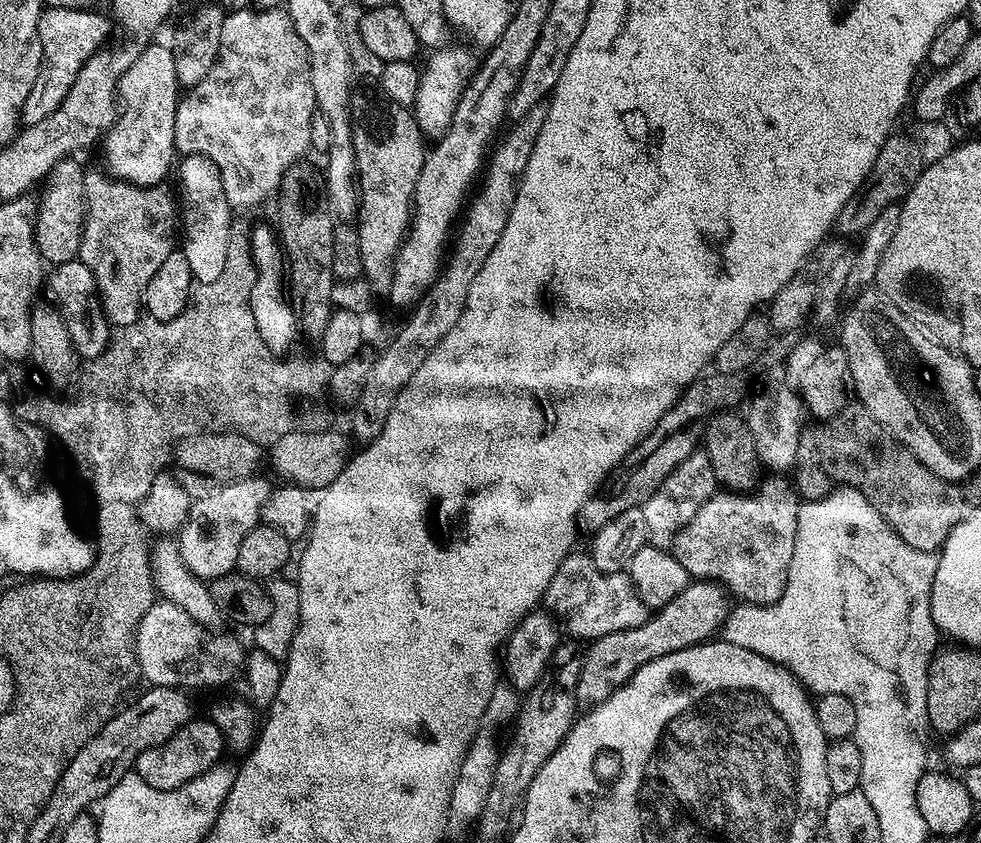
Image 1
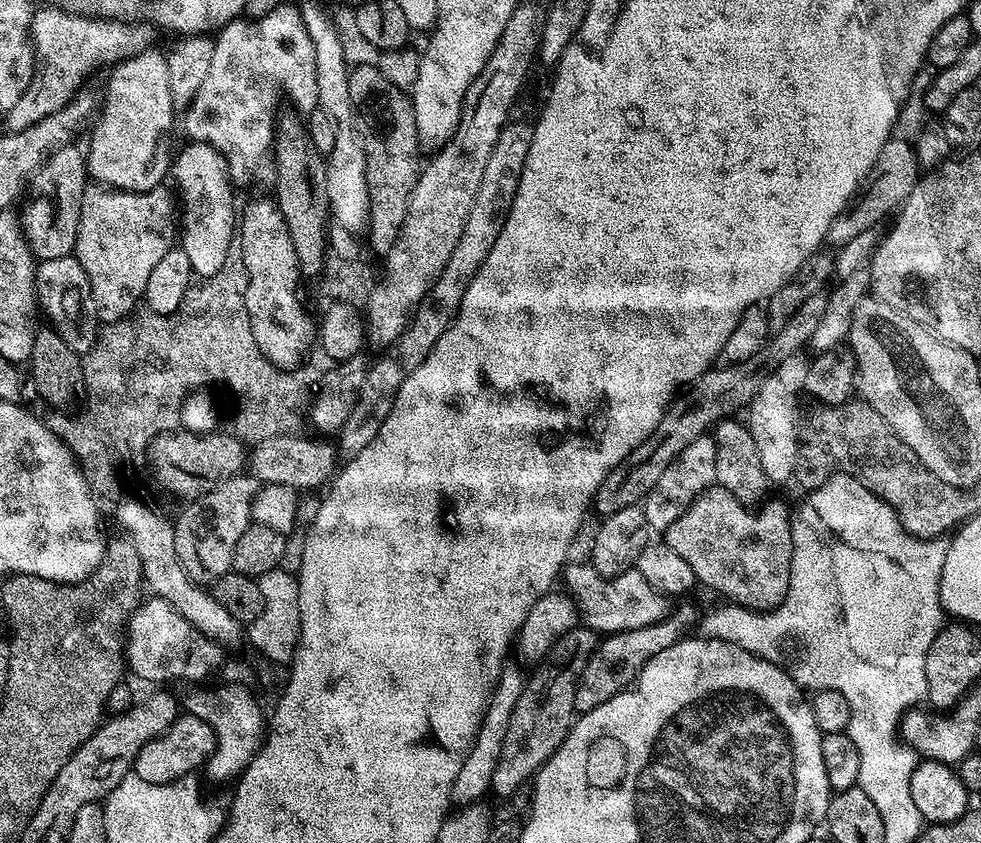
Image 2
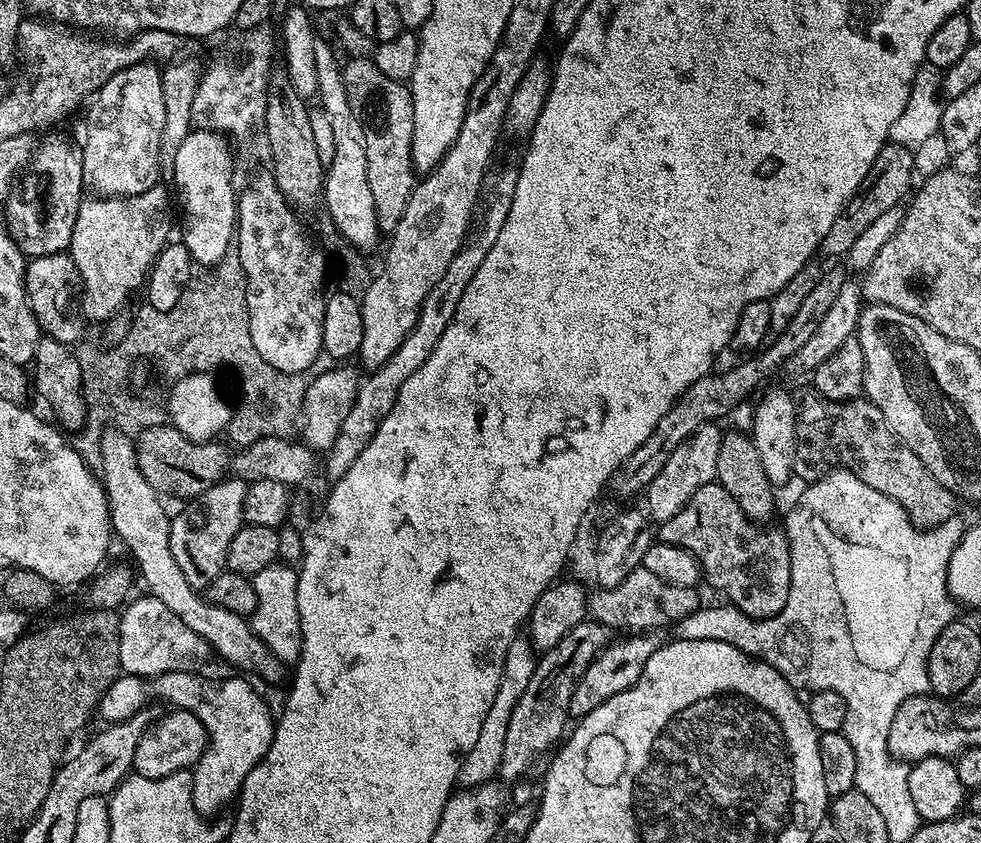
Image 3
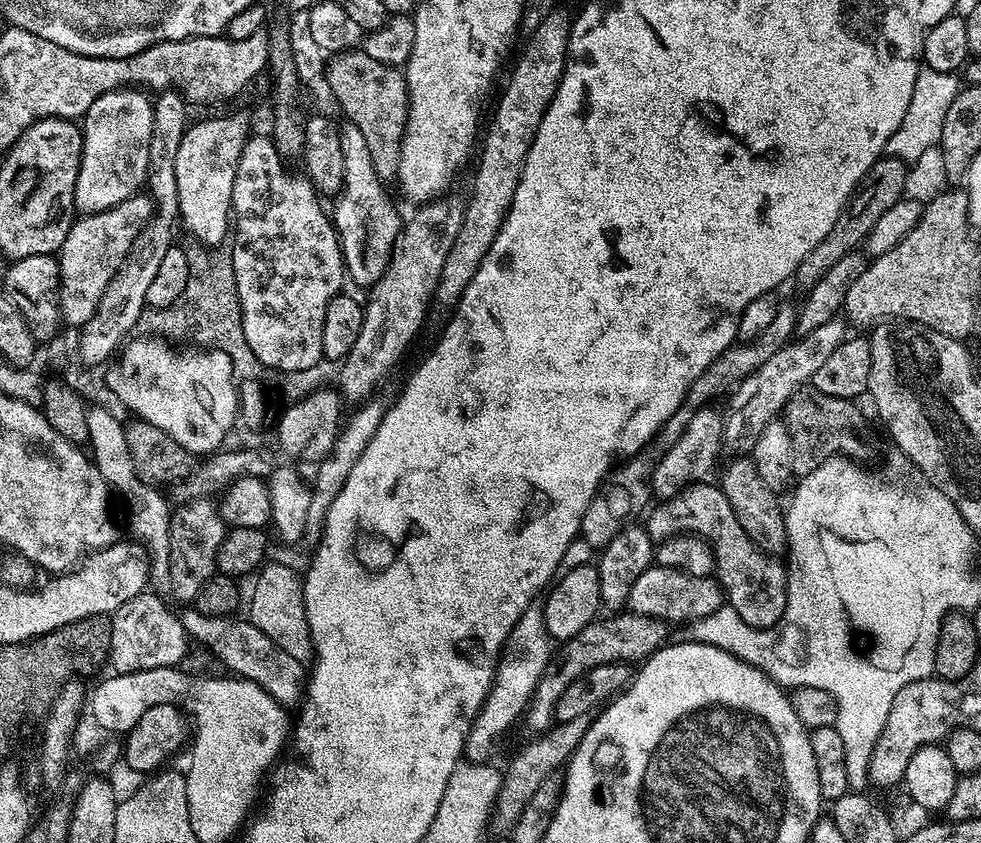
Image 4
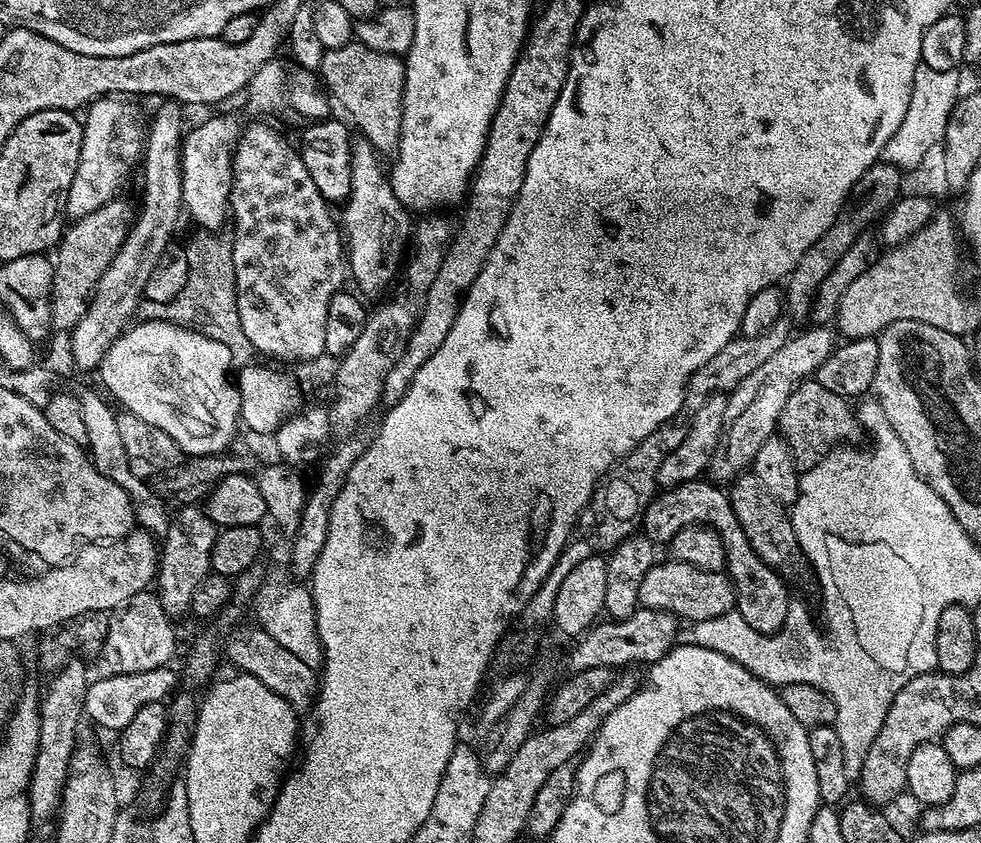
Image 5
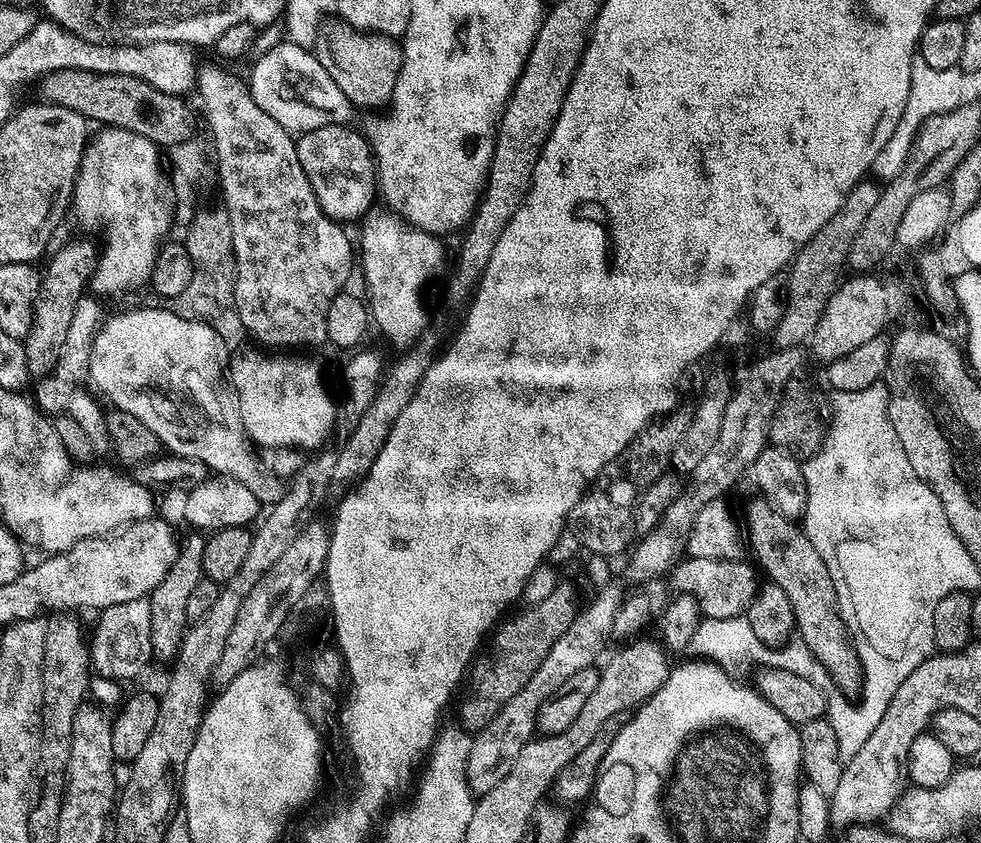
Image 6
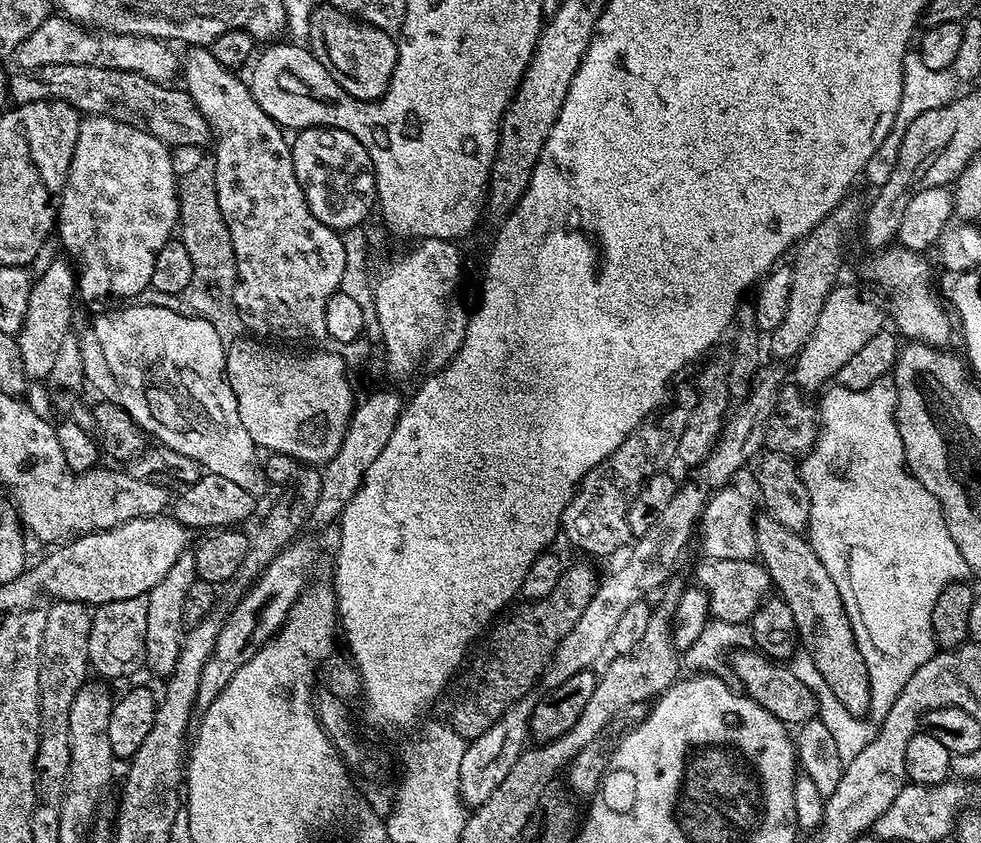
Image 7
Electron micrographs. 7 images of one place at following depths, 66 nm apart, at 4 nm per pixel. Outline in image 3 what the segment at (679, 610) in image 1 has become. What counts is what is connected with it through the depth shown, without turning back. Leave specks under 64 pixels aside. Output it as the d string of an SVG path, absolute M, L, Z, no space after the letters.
M644 630L639 634L628 634L625 640L613 639L607 648L603 648L594 658L594 662L586 666L571 698L566 701L569 717L582 718L590 714L590 710L598 710L598 706L614 698L614 694L622 694L633 688L642 678L642 670L646 670L646 662L650 662L650 658L666 642L665 637L660 635L661 633L656 630Z

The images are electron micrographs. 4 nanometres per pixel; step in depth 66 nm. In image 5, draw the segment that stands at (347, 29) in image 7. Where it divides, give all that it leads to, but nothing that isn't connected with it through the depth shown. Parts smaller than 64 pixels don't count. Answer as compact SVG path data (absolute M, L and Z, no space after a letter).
M351 42L342 45L340 48L327 49L323 53L318 76L327 95L335 103L337 100L344 107L345 114L343 113L343 115L350 121L351 127L359 135L367 138L374 151L378 154L385 154L384 152L395 153L399 149L400 131L402 130L402 106L404 105L404 60L401 57L378 54L374 50L370 50L370 46Z

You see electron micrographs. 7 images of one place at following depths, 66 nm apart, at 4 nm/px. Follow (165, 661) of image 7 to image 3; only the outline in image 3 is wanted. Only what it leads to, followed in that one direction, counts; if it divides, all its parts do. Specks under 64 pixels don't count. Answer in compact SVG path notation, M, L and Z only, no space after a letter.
M225 478L216 484L210 484L202 492L195 493L188 504L177 516L171 517L170 554L178 562L178 570L186 576L186 582L197 590L207 589L218 574L225 571L226 554L234 534L244 527L244 503L248 493L248 484L239 478Z

